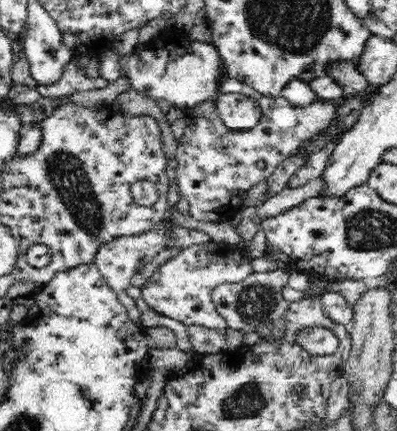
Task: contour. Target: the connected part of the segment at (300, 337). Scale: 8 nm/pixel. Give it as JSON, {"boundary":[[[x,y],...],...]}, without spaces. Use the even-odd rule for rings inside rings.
{"boundary":[[[303,325],[292,336],[295,345],[310,356],[332,356],[336,354],[337,338],[323,325]]]}

